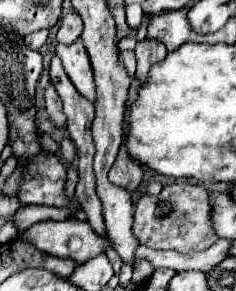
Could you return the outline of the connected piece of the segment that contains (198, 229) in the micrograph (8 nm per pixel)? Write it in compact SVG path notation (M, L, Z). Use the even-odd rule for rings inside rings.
M177 182L165 186L159 196L141 196L135 206L133 234L143 246L151 246L155 250L177 250L185 254L207 250L217 240L211 224L209 190L201 184Z

